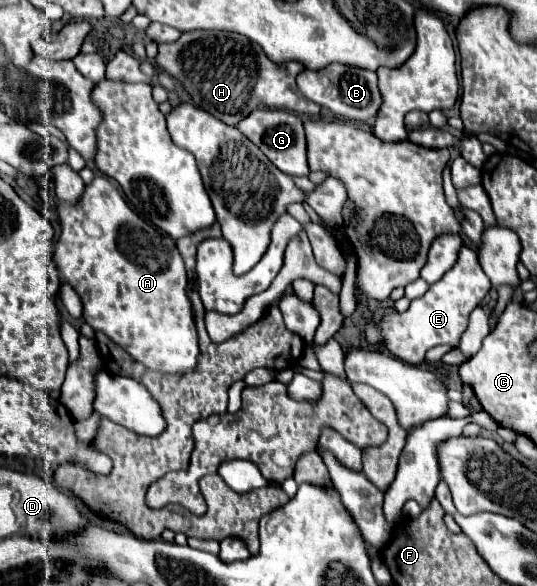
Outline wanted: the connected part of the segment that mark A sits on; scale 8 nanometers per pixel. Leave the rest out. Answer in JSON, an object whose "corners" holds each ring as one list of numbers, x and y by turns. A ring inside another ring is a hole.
{"corners":[[95,176,93,182,85,186,85,192,77,206,69,206,69,202,59,202,59,198,55,198,55,210,61,222,61,236,55,244,55,262,67,282,81,296,83,320,93,330,109,336,135,362,141,362,149,370,163,374,193,372,199,358,199,340,193,322,191,302,185,292,187,274,175,240,169,234,161,234,155,226,139,218,105,176],[85,222,97,224,101,236,87,234]]}

